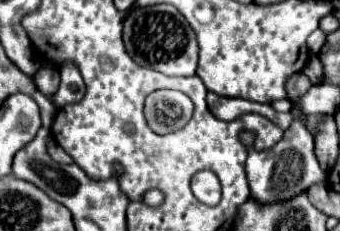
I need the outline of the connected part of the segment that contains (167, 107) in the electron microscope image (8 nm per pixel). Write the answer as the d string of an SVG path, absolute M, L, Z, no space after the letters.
M158 90L146 98L144 114L156 134L170 134L192 118L192 100L176 90Z

